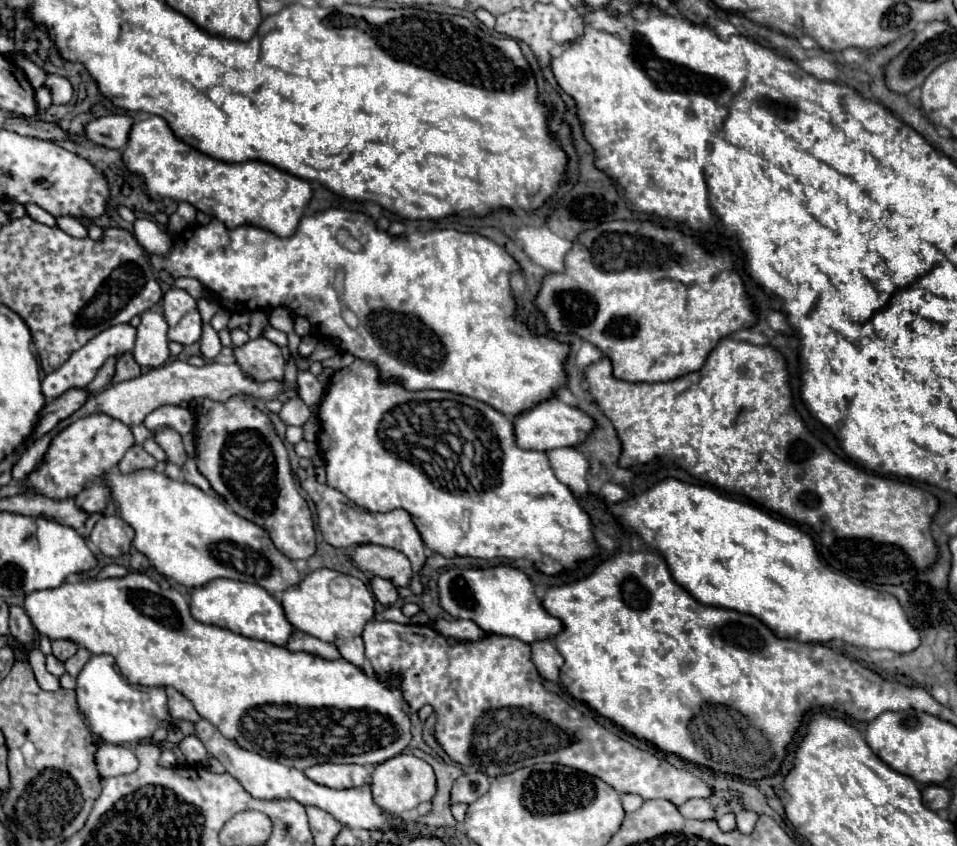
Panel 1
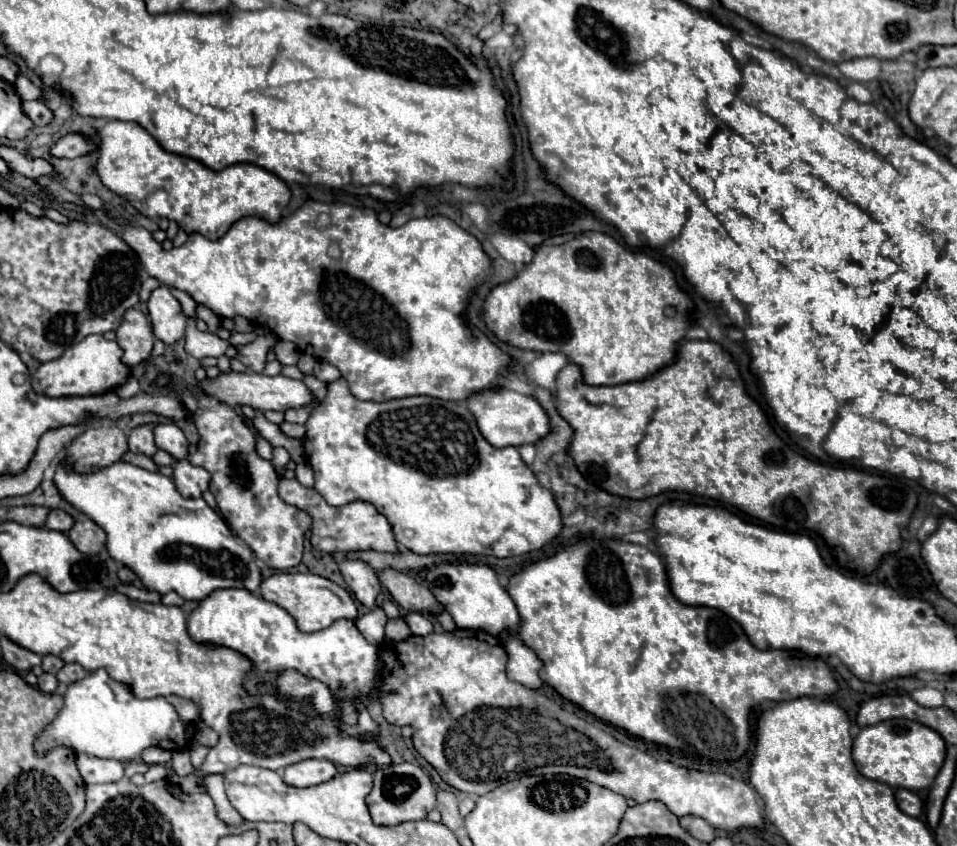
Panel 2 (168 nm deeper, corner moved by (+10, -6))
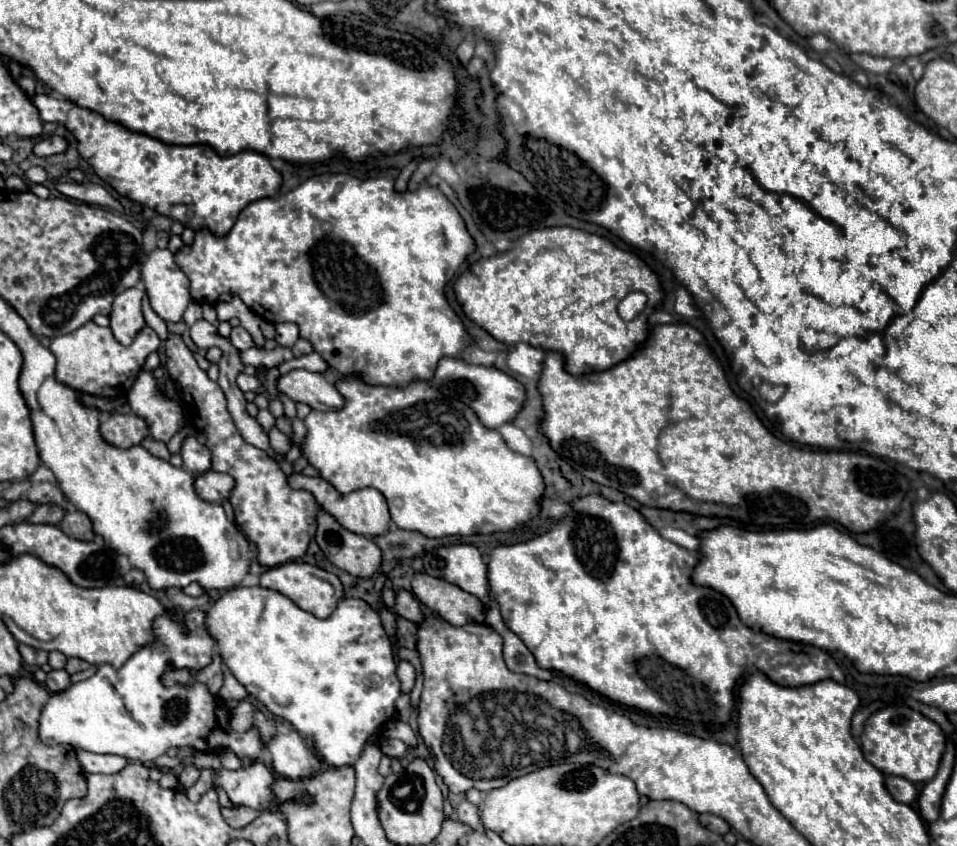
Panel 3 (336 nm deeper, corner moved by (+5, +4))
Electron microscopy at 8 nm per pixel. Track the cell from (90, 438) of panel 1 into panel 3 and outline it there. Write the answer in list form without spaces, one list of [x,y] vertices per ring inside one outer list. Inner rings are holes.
[[[110,414],[100,422],[100,434],[102,438],[116,446],[116,448],[130,448],[140,444],[146,434],[148,428],[144,424],[142,418],[138,418],[136,414]]]

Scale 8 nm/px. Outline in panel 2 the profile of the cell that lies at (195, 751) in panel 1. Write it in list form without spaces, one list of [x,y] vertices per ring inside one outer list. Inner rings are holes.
[[[175,750],[173,752],[173,770],[177,776],[187,776],[193,772],[189,752],[187,750]]]

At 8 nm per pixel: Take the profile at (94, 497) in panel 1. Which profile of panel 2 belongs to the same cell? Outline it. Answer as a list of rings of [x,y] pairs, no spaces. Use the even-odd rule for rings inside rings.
[[[51,510],[45,520],[45,528],[53,528],[57,532],[67,532],[69,526],[73,526],[73,518],[63,510]]]

